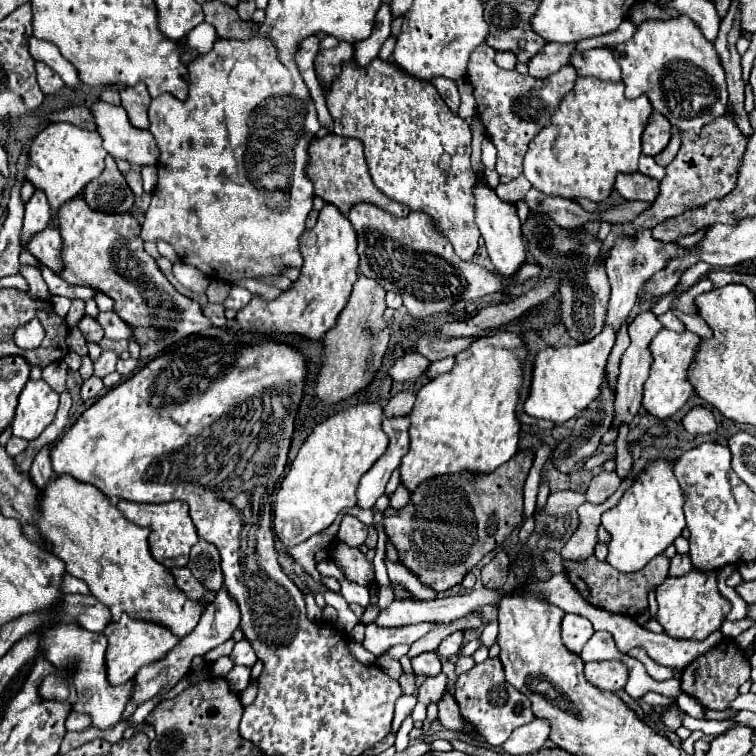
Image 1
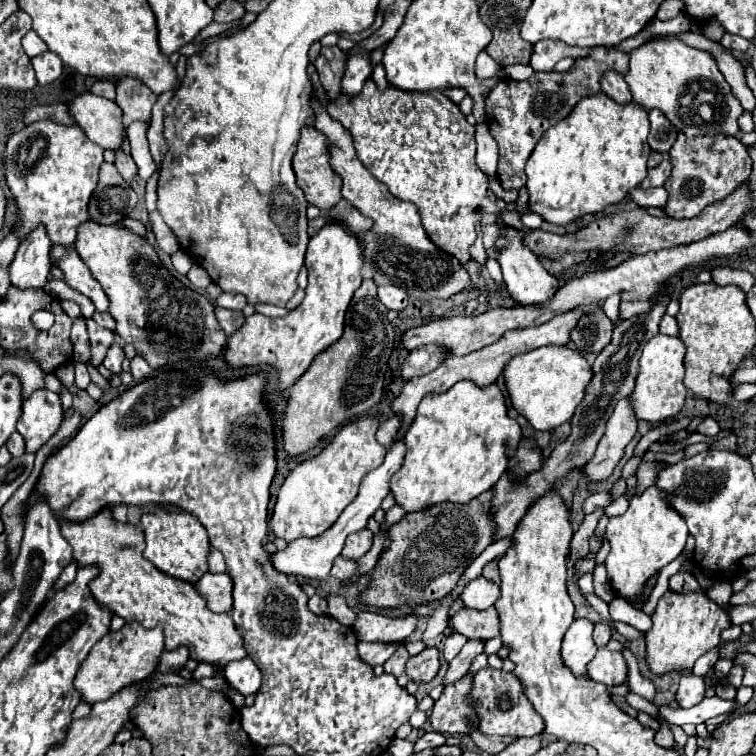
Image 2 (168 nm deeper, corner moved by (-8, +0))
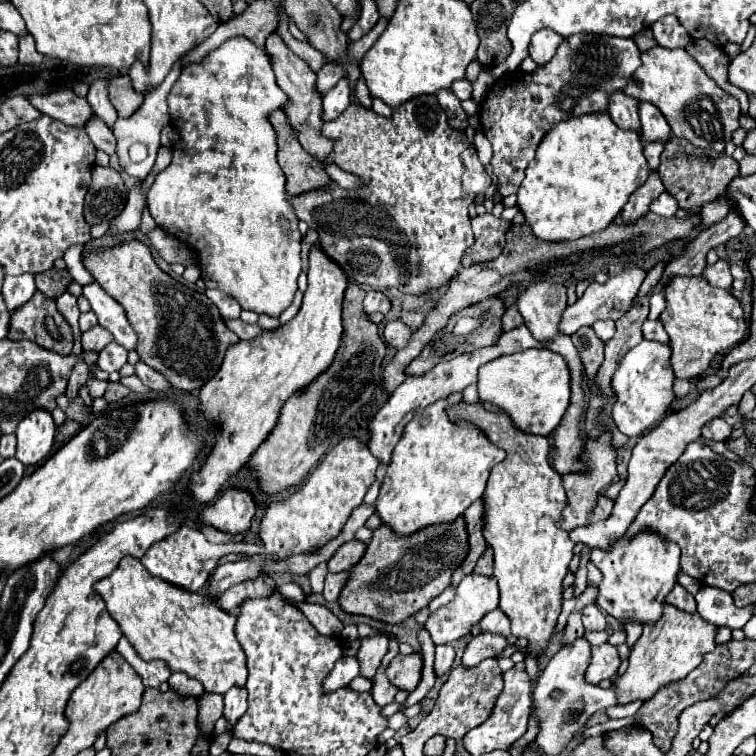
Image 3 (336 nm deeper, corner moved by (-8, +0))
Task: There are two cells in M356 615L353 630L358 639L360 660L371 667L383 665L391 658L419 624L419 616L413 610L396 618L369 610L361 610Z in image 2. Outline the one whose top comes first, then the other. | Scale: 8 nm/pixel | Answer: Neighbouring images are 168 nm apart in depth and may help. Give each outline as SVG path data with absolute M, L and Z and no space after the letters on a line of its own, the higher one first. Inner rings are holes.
M361 610L356 615L353 630L356 639L364 643L404 643L419 624L419 616L413 610L396 618L369 610Z
M358 641L357 649L360 660L374 667L378 664L383 665L403 645L404 643L379 643L378 641L364 643L364 641Z

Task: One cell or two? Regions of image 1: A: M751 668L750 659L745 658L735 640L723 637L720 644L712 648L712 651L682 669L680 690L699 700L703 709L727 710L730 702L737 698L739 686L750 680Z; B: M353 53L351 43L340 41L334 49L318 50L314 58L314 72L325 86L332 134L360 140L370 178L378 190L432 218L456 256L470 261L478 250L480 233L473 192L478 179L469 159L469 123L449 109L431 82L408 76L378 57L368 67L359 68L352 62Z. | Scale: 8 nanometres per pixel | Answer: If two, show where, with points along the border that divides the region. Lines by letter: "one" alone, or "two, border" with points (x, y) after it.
A: one
B: two, border (351, 61), (347, 61), (341, 67), (339, 74), (326, 90)

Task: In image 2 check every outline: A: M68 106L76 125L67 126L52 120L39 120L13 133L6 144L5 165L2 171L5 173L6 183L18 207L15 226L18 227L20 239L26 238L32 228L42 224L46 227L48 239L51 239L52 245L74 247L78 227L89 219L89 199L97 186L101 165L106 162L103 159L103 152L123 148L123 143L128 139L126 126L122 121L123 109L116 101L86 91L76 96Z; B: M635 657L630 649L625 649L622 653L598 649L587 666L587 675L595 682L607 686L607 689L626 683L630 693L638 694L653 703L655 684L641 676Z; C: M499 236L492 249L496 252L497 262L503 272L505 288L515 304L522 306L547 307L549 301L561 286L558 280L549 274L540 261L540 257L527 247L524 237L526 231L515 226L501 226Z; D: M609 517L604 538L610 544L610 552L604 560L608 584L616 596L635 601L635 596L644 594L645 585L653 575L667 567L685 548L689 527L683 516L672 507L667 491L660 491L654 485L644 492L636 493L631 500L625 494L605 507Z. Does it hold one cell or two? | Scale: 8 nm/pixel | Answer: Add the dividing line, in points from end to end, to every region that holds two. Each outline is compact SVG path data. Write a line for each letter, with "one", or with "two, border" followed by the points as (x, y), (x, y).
A: two, border (76, 125), (84, 131), (89, 139), (104, 150)
B: two, border (622, 652), (628, 667), (626, 682)
C: one
D: two, border (628, 500), (628, 505), (623, 513), (609, 518)

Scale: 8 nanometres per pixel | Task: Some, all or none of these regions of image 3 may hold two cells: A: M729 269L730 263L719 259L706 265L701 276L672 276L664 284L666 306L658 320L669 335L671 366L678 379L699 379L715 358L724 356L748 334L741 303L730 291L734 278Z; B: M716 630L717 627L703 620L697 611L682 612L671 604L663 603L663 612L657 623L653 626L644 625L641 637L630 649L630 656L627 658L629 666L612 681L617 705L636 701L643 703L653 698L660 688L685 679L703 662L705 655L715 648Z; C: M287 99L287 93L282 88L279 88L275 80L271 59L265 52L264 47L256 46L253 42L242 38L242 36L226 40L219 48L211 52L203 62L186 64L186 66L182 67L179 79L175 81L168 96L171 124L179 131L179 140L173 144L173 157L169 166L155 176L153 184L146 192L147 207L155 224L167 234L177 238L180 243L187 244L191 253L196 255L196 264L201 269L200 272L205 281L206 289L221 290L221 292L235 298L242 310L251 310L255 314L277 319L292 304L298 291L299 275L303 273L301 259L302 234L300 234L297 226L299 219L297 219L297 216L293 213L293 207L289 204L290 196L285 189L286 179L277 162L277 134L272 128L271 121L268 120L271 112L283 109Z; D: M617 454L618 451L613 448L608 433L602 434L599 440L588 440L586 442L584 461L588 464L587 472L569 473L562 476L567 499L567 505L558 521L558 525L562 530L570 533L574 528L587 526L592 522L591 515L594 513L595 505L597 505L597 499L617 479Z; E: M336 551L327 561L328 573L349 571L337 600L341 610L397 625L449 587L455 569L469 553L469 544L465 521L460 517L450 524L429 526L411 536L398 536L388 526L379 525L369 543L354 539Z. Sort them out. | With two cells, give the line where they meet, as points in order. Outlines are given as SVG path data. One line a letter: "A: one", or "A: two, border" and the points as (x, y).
A: two, border (701, 275), (712, 285), (726, 288), (729, 291)
B: one
C: one
D: one
E: two, border (366, 544), (364, 553), (350, 571)

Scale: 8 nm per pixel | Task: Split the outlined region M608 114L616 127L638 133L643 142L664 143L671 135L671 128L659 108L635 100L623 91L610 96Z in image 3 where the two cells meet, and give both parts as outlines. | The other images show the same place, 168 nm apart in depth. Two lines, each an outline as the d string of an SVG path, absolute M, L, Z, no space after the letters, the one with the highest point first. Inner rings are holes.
M617 91L610 96L608 114L616 127L635 133L641 133L641 122L638 113L639 101Z
M639 101L638 113L642 127L639 135L643 142L664 143L667 141L671 135L671 128L659 108L653 104Z

